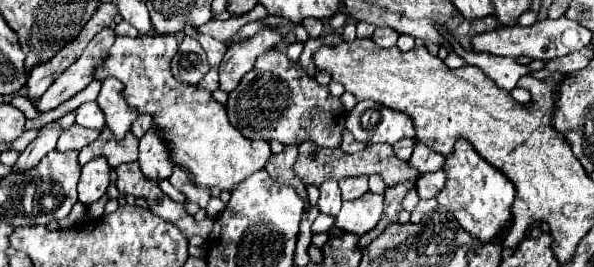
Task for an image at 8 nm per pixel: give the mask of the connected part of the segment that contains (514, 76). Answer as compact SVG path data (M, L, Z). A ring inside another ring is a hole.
M442 31L442 35L448 39L448 43L452 45L452 49L466 59L468 65L476 65L480 67L500 89L512 91L518 83L518 79L522 75L528 75L528 67L516 63L512 57L498 57L498 55L490 55L490 53L474 53L474 51L464 51L452 35L448 35L446 31Z

